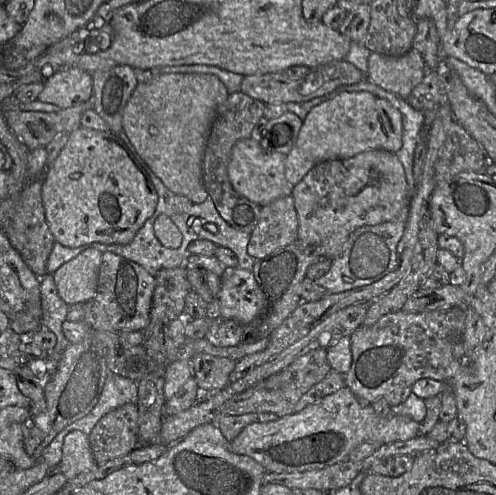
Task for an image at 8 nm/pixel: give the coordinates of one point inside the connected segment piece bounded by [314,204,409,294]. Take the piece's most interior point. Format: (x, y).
(370, 253)

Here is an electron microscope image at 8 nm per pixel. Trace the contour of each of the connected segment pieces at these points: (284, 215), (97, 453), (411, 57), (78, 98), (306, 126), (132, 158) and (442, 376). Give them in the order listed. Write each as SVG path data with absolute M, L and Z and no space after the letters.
M288 195L262 206L259 221L248 243L248 253L261 259L297 239L297 212L292 195Z
M127 403L104 415L89 434L96 463L124 456L139 446L137 404Z
M413 48L400 57L372 52L368 64L370 82L405 100L427 73L422 55Z
M73 66L61 70L48 78L37 100L65 109L86 102L91 96L91 74Z
M343 91L312 108L304 119L298 139L286 155L286 178L295 186L320 162L348 159L374 149L396 153L402 144L403 119L398 109L367 91Z
M79 126L43 174L46 222L55 241L75 248L93 242L128 244L154 213L158 193L145 162L117 134Z
M458 306L420 313L399 310L384 315L372 326L361 325L350 336L352 363L344 374L346 387L362 405L384 398L390 407L394 407L409 397L413 384L419 379L430 378L447 383L461 366L461 361L454 357L453 350L456 343L462 341L466 314L466 308Z

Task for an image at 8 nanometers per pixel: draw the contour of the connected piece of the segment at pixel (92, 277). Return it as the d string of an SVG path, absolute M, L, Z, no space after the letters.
M87 248L52 274L58 295L68 305L94 299L101 256L99 250Z

